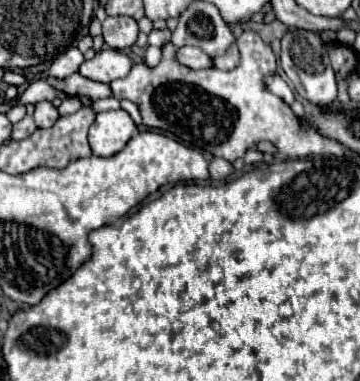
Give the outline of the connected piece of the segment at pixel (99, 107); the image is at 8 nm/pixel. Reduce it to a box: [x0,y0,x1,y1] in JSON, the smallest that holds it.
[91,97,121,113]

